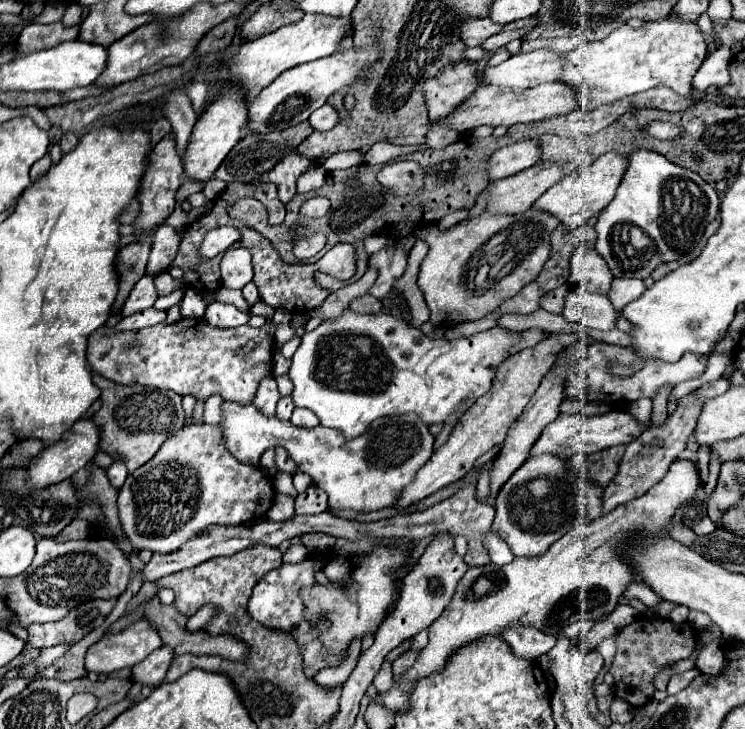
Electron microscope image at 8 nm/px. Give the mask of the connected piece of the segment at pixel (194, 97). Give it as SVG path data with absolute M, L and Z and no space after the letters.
M203 81L189 82L187 86L187 94L191 99L195 114L199 116L199 112L203 110L203 102L207 95L208 88Z

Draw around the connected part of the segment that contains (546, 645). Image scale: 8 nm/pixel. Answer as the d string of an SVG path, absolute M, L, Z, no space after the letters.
M509 626L505 628L503 632L503 640L511 646L511 650L521 656L521 658L529 658L529 660L535 660L537 656L549 652L557 638L551 636L551 634L543 634L541 630L533 628L533 626Z

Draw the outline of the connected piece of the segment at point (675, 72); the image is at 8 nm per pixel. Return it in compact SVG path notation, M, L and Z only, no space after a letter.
M667 16L663 20L645 22L639 28L623 24L611 36L601 42L587 42L573 52L565 54L565 72L561 82L571 82L575 88L587 86L593 94L581 100L591 108L607 102L651 90L655 86L669 86L679 94L691 92L691 80L703 60L709 54L707 42L701 38L701 30L695 22Z

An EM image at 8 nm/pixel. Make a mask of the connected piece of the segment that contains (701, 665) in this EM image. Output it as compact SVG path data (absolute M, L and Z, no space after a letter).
M707 642L705 648L699 652L699 658L697 658L697 668L703 672L703 674L719 674L721 668L723 668L723 650L721 650L721 644L719 642Z

